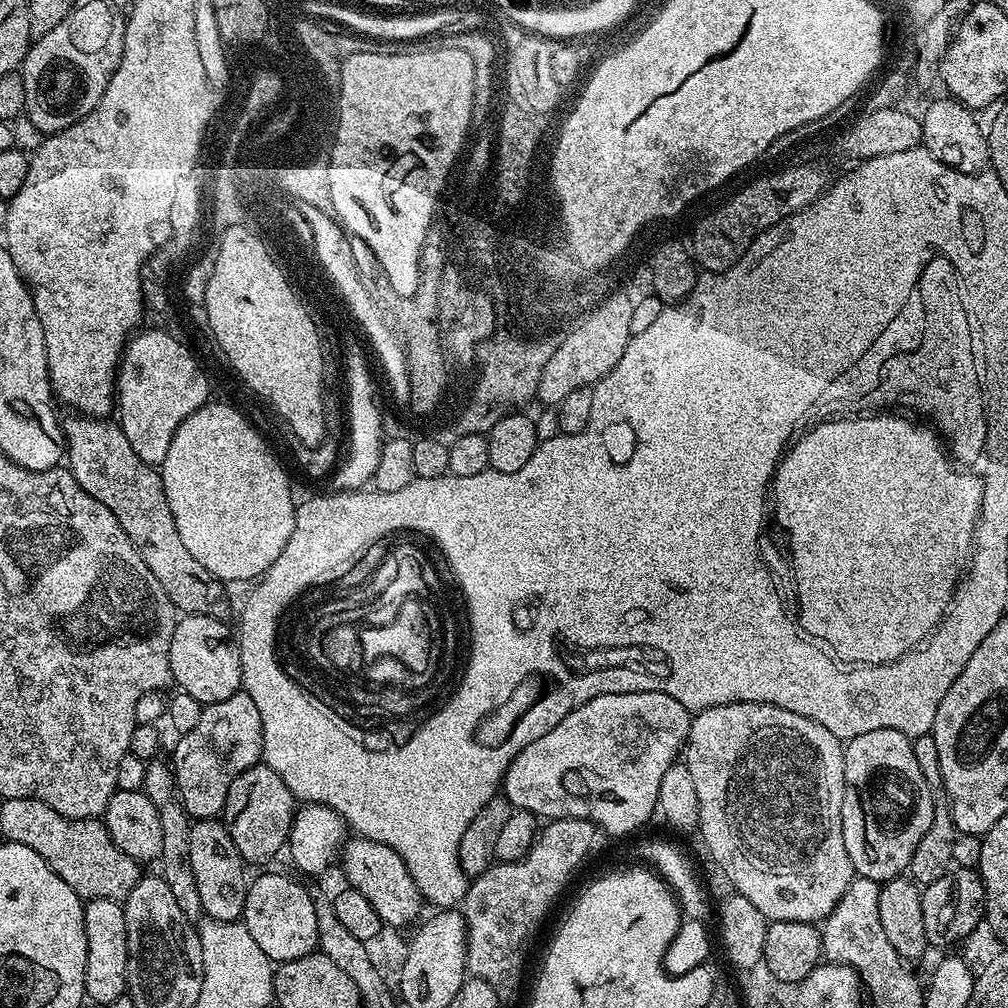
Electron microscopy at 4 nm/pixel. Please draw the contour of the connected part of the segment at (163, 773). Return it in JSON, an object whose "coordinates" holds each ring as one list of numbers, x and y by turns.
{"coordinates":[[152,762,145,770,142,791,154,802,154,810,158,810,158,818,162,822,162,854,158,861,159,875,163,876,166,886,174,893,174,899,186,918,196,922,204,916,202,898,198,898,198,886,194,882,194,869,190,867,190,830,192,824,188,811,180,800,180,792,176,788,176,775,167,763]]}

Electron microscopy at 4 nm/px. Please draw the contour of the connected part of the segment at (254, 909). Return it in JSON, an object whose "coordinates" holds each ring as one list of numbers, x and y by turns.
{"coordinates":[[268,872,249,883,242,922,272,961,293,960,317,951,318,921,313,897,298,881,276,872]]}

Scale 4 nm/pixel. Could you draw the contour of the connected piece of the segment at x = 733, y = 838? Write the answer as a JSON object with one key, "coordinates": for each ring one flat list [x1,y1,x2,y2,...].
{"coordinates":[[734,702,722,706,710,706,692,716,692,725,686,741,686,763,690,778,694,778,694,790,698,793,700,811,699,835,704,835,704,844,710,855,716,859,724,876,733,884,735,895,746,898,755,906,765,920,771,922,806,922,819,925,820,920,827,921,838,906,842,894,854,879,850,854,846,854,846,842,842,838,842,802,844,801,844,744,826,726,802,718,802,714,790,714,778,706,759,704,758,702]]}

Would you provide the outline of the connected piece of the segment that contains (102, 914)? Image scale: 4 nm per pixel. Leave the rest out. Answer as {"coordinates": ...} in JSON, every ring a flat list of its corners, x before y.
{"coordinates":[[110,898,87,901,84,905,84,925,88,943,84,991,89,1001,106,1006,125,995,128,987,128,947,123,903]]}

